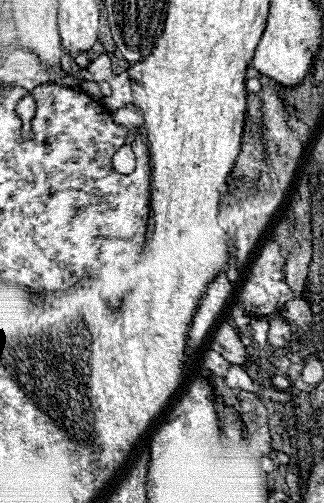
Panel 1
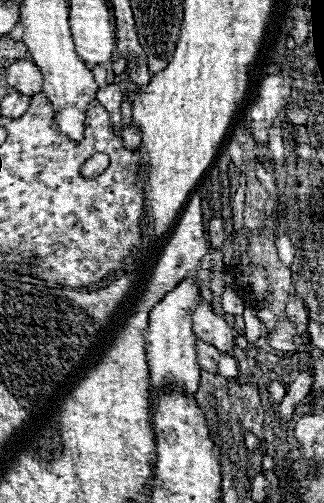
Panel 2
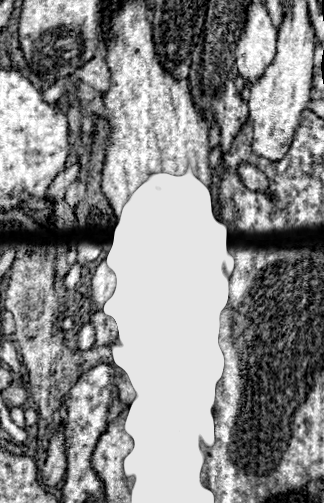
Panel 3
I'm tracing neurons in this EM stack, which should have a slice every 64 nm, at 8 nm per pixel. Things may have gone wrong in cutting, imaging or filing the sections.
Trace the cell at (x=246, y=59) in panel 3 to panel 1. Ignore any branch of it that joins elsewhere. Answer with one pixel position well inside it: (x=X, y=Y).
(x=79, y=15)

